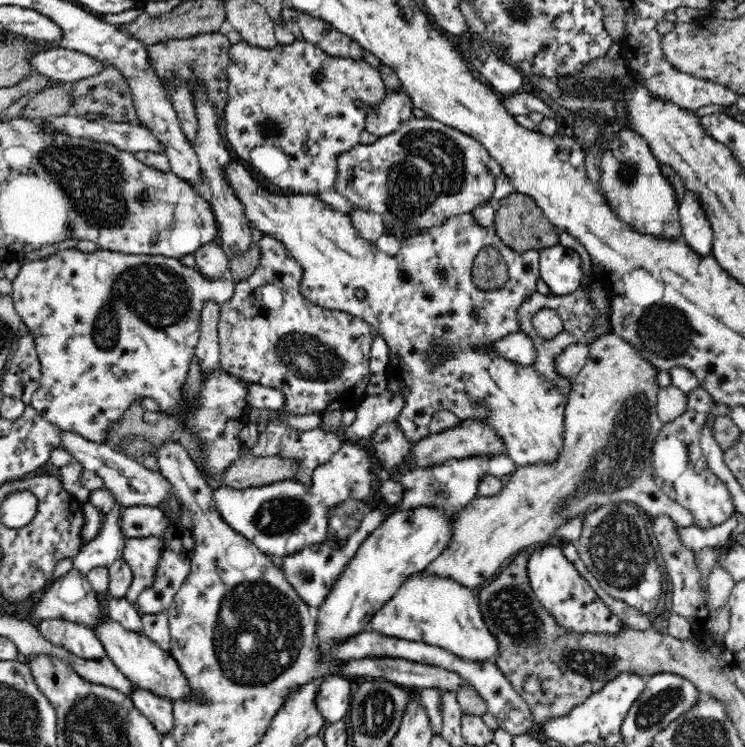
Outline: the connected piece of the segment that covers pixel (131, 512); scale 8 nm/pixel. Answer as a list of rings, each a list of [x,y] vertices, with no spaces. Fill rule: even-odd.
[[[131,506],[124,510],[120,527],[126,538],[144,538],[162,534],[168,528],[168,515],[161,508]]]

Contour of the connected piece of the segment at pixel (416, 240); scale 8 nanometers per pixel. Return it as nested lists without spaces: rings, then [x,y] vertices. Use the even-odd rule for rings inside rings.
[[[232,160],[226,168],[226,177],[230,187],[234,189],[236,197],[242,201],[244,205],[244,214],[252,230],[257,235],[270,235],[277,238],[287,248],[288,253],[298,261],[298,264],[302,265],[303,278],[301,280],[300,291],[301,294],[307,298],[307,300],[314,305],[314,307],[326,308],[327,310],[338,310],[352,315],[354,318],[360,318],[364,320],[368,325],[372,325],[375,332],[378,332],[384,341],[390,348],[390,362],[387,370],[384,372],[387,378],[387,390],[391,390],[396,394],[401,394],[405,398],[405,405],[401,412],[398,414],[398,418],[394,422],[398,423],[400,428],[404,431],[406,438],[410,442],[416,442],[426,438],[428,435],[428,428],[432,421],[433,415],[439,411],[448,411],[456,415],[456,417],[462,421],[482,421],[492,427],[496,431],[496,434],[502,439],[505,446],[505,454],[507,454],[517,466],[533,465],[534,463],[552,463],[557,461],[559,452],[561,451],[563,440],[564,440],[564,414],[566,414],[567,396],[564,393],[560,393],[558,386],[554,385],[554,381],[540,375],[534,365],[522,365],[514,361],[503,358],[500,354],[495,352],[489,352],[487,350],[489,345],[492,345],[495,341],[505,338],[507,334],[516,332],[519,326],[518,321],[518,310],[521,305],[530,297],[532,294],[537,292],[537,282],[539,278],[539,251],[538,250],[525,250],[516,251],[512,250],[509,246],[506,246],[500,237],[495,233],[495,227],[480,226],[474,218],[472,213],[458,214],[458,216],[452,216],[442,223],[442,226],[433,226],[425,230],[424,233],[409,237],[407,240],[401,243],[400,250],[396,255],[389,255],[382,252],[377,244],[370,242],[358,232],[358,229],[354,227],[351,221],[351,216],[344,214],[342,211],[334,210],[328,203],[320,200],[315,195],[300,195],[300,194],[276,194],[275,192],[269,192],[264,190],[260,186],[258,179],[252,177],[251,171],[248,169],[248,163],[241,162],[241,160]],[[484,247],[494,247],[498,249],[506,261],[508,269],[509,279],[506,285],[499,290],[482,291],[474,285],[472,279],[472,267],[473,260],[476,258],[478,251]],[[435,346],[448,347],[448,354],[446,358],[439,362],[435,367],[430,365],[430,361],[426,359],[429,356],[429,351]]]

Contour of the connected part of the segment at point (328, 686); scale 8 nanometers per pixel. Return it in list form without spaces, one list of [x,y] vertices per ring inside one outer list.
[[[328,673],[319,684],[315,696],[315,705],[326,722],[333,723],[342,720],[351,707],[350,679],[338,674]]]

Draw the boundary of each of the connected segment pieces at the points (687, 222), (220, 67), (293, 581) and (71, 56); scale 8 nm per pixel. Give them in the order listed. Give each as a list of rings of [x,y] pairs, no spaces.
[[[687,190],[679,202],[679,221],[682,238],[687,245],[703,257],[713,250],[711,222],[703,211],[696,194]]]
[[[225,32],[200,33],[187,39],[168,39],[153,45],[147,45],[148,58],[156,71],[158,78],[162,79],[163,87],[168,88],[170,81],[185,80],[189,85],[193,81],[202,81],[209,101],[213,102],[217,120],[220,120],[228,102],[229,77],[226,68],[229,63],[229,50],[232,43],[228,41]]]
[[[373,509],[364,516],[359,529],[349,536],[343,548],[333,548],[329,542],[320,542],[320,544],[306,546],[298,553],[283,558],[282,572],[307,606],[322,606],[345,566],[356,555],[362,540],[366,538],[367,534],[372,534],[386,519],[382,510]]]
[[[58,45],[46,48],[38,52],[36,56],[32,56],[30,65],[40,75],[69,85],[97,76],[107,67],[106,63],[88,54],[65,49]]]

